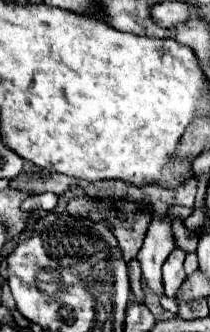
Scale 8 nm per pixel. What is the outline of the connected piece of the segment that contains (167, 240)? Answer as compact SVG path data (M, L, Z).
M153 216L145 242L137 254L143 270L143 278L147 280L147 286L153 294L159 298L163 296L163 280L161 280L161 266L175 248L173 234L171 234L171 222L167 216L157 218Z

